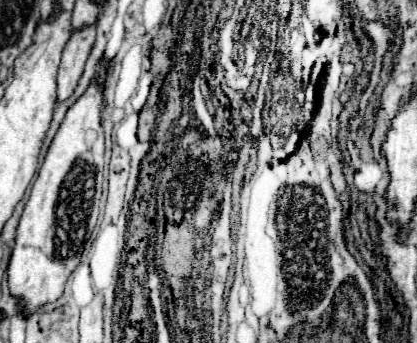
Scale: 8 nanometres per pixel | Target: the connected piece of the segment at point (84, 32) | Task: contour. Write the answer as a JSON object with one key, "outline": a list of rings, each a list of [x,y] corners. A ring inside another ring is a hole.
{"outline":[[[95,23],[83,25],[83,27],[75,29],[75,35],[71,35],[71,39],[63,51],[63,59],[61,59],[59,75],[57,75],[57,99],[59,101],[67,99],[73,93],[73,89],[83,73],[85,61],[91,53],[93,41],[95,41]]]}

